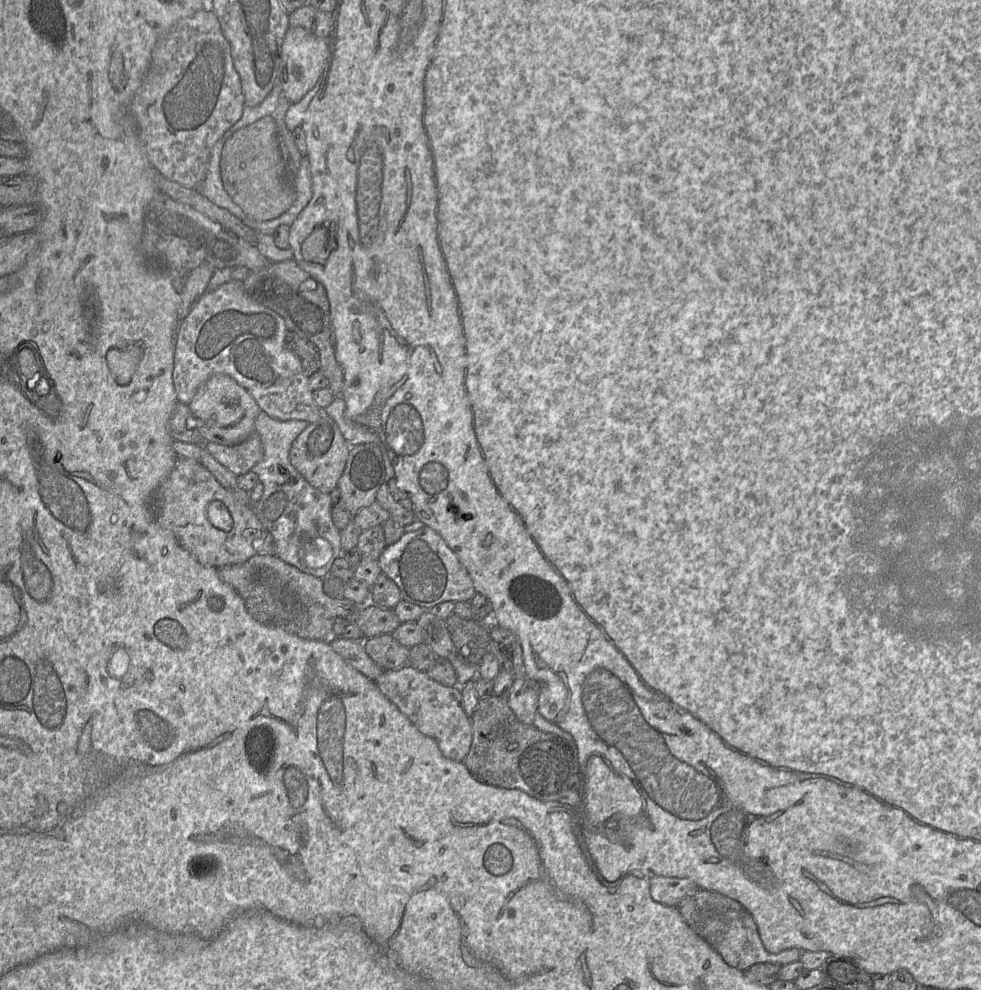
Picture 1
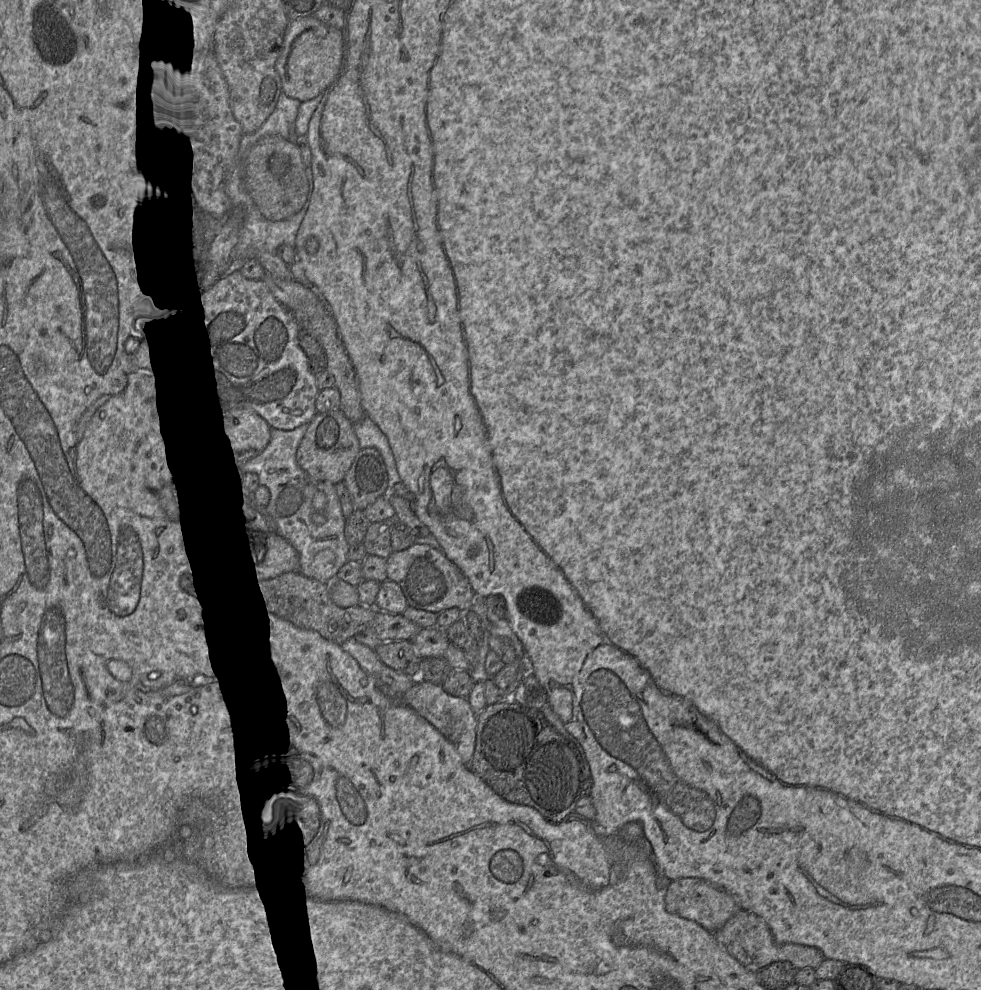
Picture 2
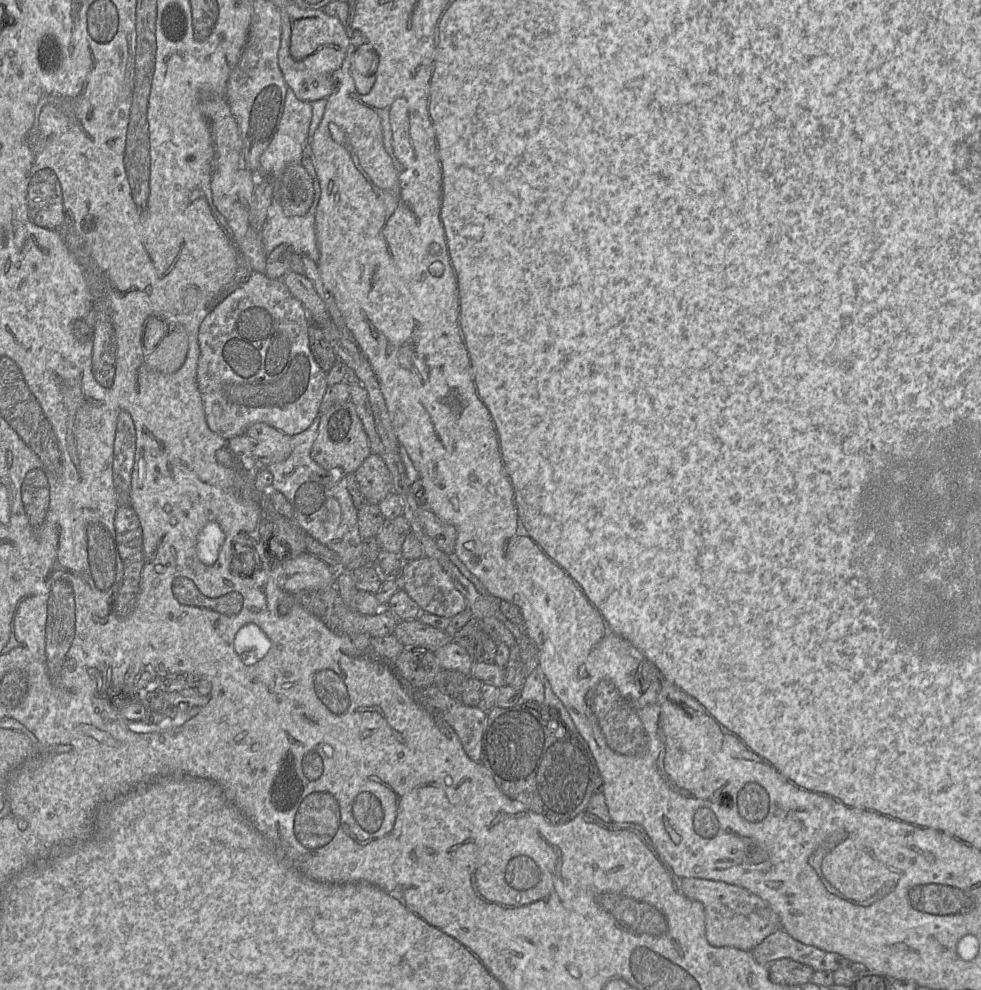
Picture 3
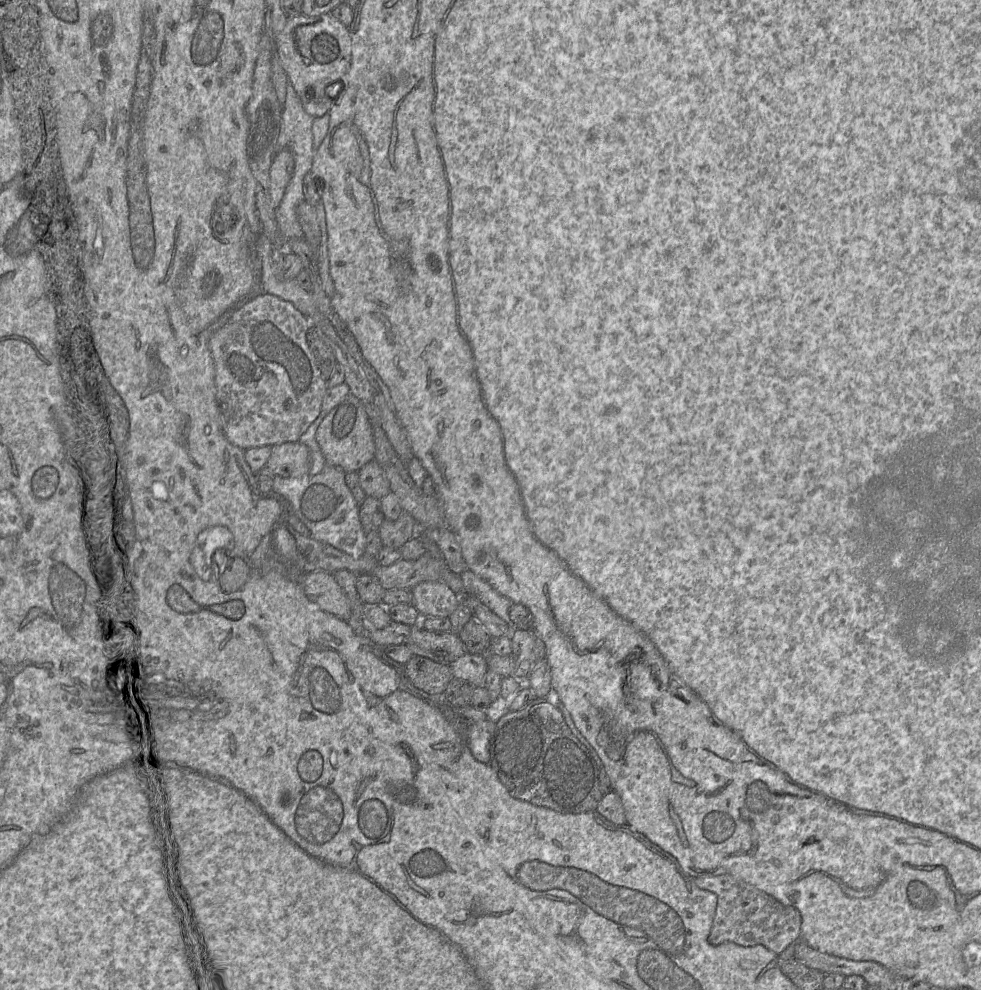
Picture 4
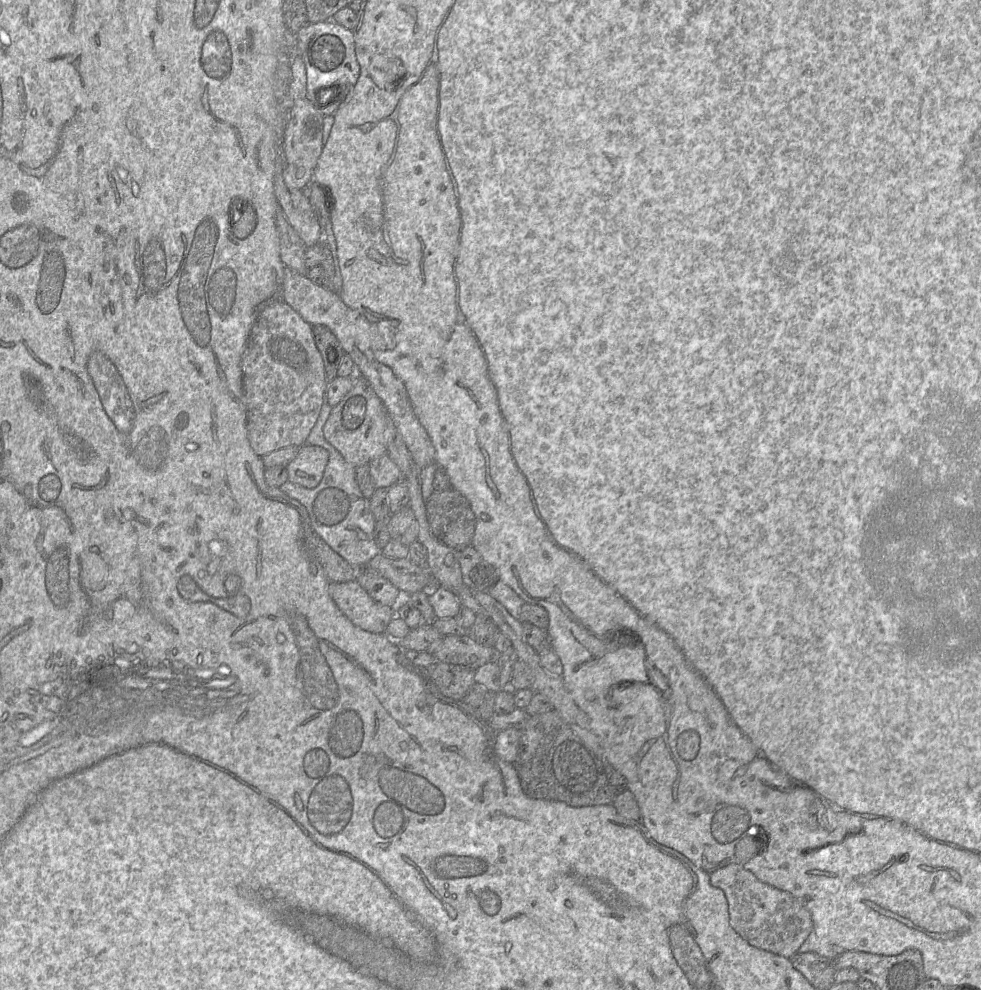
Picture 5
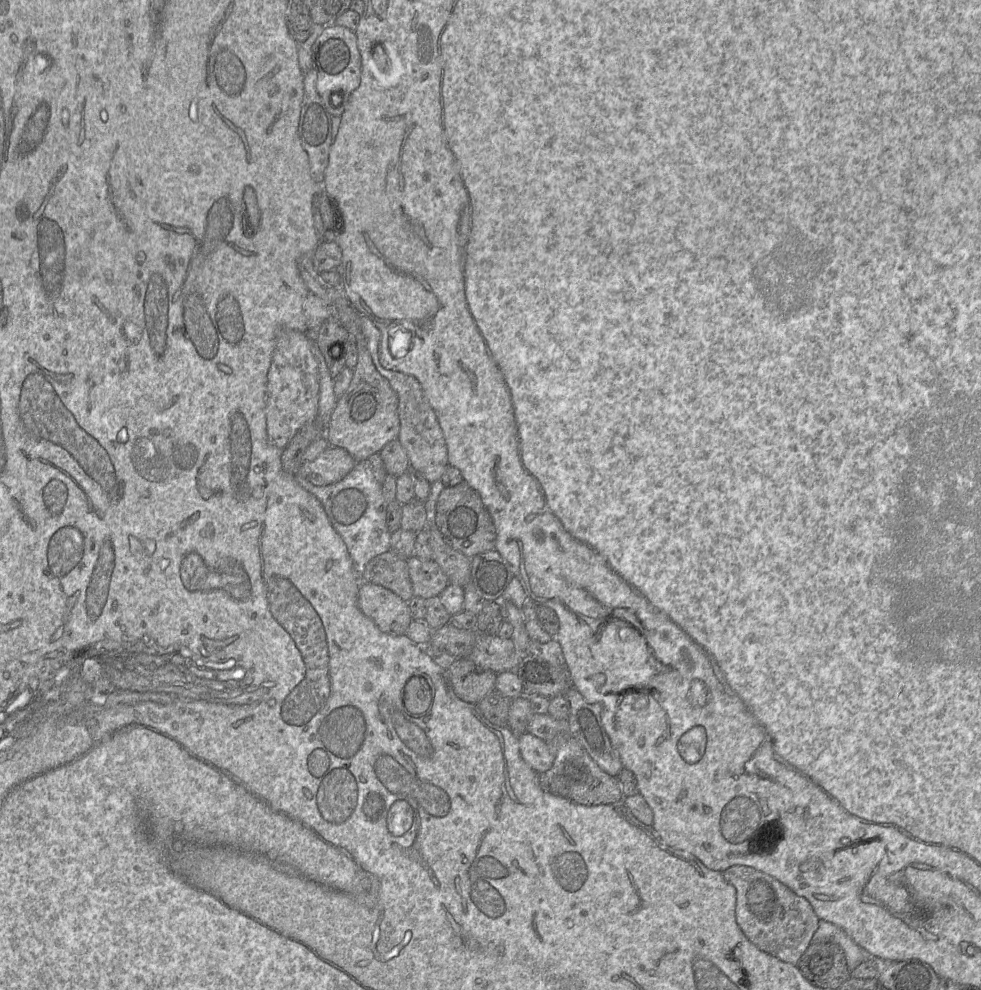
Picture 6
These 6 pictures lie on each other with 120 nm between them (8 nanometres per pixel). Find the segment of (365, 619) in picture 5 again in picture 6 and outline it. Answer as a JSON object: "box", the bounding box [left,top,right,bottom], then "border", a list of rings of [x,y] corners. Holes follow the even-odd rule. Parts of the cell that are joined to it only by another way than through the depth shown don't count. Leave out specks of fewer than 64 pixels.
{"box":[358,583,412,635],"border":[[[361,583],[358,607],[382,632],[390,635],[405,635],[412,621],[407,602],[377,584]]]}

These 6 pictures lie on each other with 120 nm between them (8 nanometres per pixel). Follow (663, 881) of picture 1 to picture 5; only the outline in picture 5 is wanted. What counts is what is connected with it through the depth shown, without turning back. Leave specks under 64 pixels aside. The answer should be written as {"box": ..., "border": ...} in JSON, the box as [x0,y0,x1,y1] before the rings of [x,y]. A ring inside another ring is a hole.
{"box":[709,864,813,958],"border":[[[730,864],[709,874],[713,887],[721,889],[727,899],[731,927],[750,945],[774,954],[792,958],[813,930],[811,914],[806,907],[788,892],[761,882],[741,865]]]}

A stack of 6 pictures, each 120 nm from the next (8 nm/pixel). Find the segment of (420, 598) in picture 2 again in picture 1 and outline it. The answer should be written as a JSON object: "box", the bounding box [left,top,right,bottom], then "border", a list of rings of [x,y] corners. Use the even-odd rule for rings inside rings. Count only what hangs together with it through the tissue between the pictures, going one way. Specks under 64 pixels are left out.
{"box":[377,526,476,609],"border":[[[428,526],[415,531],[407,531],[394,544],[388,545],[377,559],[382,572],[393,580],[400,589],[401,598],[406,602],[430,609],[445,601],[469,601],[476,594],[471,576],[456,554],[447,546],[443,538]]]}

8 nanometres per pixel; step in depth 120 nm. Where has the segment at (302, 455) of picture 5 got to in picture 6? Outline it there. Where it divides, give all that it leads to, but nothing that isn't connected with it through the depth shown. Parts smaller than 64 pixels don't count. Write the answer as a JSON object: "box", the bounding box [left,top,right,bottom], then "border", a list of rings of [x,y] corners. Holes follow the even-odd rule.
{"box":[297,446,356,486],"border":[[[329,446],[312,461],[304,462],[297,475],[316,486],[342,480],[356,465],[355,459],[344,449]]]}

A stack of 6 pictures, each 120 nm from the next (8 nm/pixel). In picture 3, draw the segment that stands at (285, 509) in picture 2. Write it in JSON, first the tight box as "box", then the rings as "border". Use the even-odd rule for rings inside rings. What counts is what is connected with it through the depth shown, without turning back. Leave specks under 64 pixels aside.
{"box":[261,412,363,563],"border":[[[320,412],[315,417],[313,423],[303,432],[291,436],[291,446],[292,450],[290,455],[282,462],[270,464],[267,467],[261,467],[267,469],[273,478],[272,481],[272,489],[277,490],[280,493],[283,494],[283,496],[287,499],[287,501],[290,503],[293,511],[292,521],[304,532],[308,533],[312,538],[317,540],[319,543],[330,549],[331,551],[337,553],[342,560],[342,563],[351,563],[355,559],[363,558],[362,557],[362,538],[359,534],[358,524],[357,524],[357,508],[355,508],[353,501],[351,499],[351,496],[347,490],[347,482],[346,482],[346,475],[342,471],[329,471],[324,468],[322,468],[320,465],[318,465],[312,458],[311,458],[311,449],[313,442],[317,436],[317,430],[320,423],[321,414]]]}

